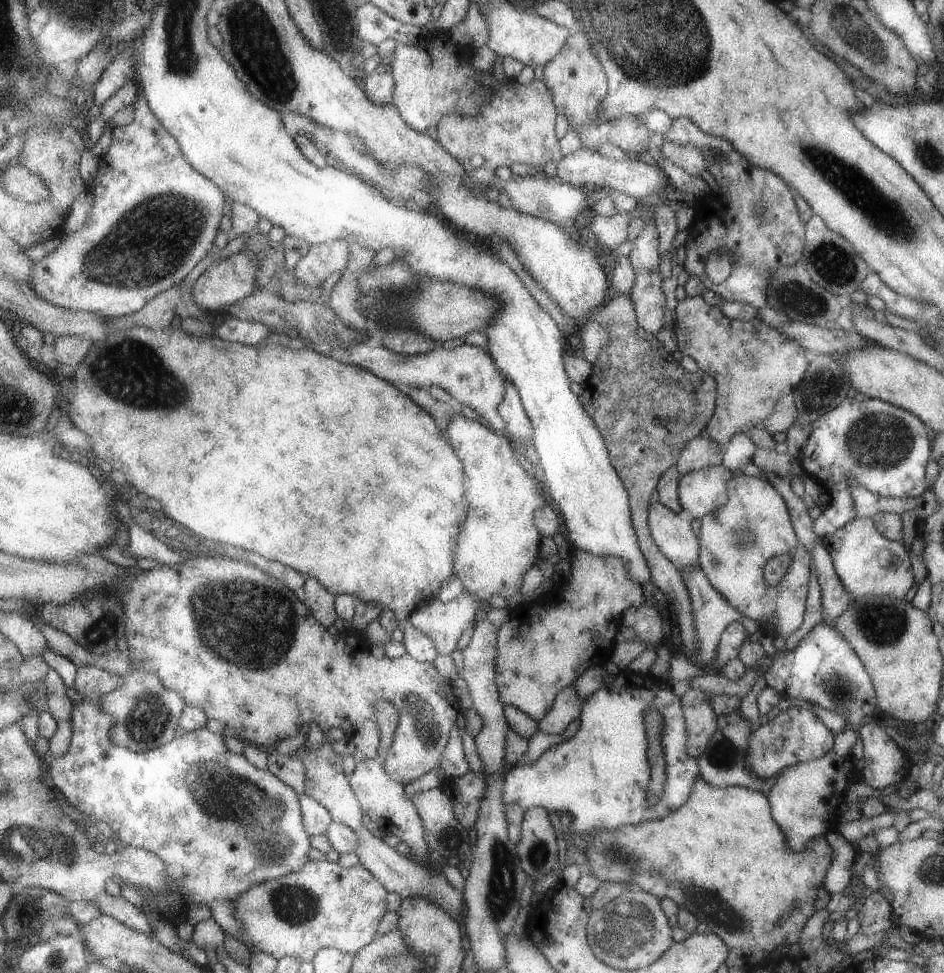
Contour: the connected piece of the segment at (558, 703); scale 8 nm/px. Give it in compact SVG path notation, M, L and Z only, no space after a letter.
M566 687L554 699L546 714L537 722L539 730L549 735L563 734L568 724L580 716L574 688Z

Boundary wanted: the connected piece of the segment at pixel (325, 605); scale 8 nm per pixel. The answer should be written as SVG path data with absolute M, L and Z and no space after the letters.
M310 578L310 584L306 584L300 594L322 624L329 627L338 620L337 598L318 578Z

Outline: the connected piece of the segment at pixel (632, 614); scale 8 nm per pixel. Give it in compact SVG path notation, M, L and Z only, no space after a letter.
M645 604L630 607L621 616L621 624L632 626L647 648L656 648L662 642L662 616L656 608Z

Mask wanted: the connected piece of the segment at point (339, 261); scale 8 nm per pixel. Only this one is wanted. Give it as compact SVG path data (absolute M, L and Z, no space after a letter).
M340 239L334 243L324 243L319 245L314 245L314 248L310 248L310 252L306 257L298 262L296 267L297 275L307 284L313 287L322 287L326 284L326 280L336 274L336 272L341 273L341 278L343 274L347 271L351 259L351 242L348 239Z

